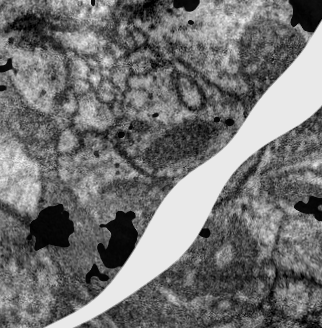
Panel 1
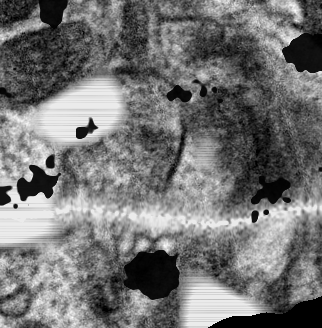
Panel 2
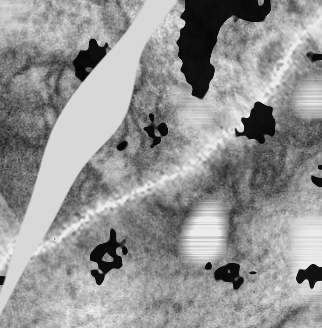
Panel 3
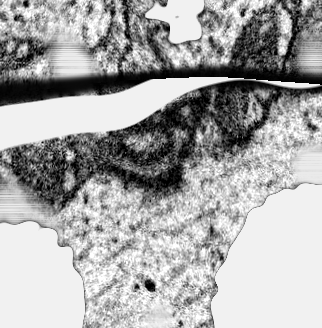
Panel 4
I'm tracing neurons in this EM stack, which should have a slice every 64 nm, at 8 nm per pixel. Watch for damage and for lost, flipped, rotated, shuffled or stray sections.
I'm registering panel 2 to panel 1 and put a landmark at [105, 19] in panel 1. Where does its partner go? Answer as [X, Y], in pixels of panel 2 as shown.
[69, 246]

